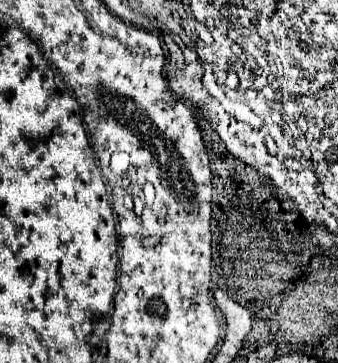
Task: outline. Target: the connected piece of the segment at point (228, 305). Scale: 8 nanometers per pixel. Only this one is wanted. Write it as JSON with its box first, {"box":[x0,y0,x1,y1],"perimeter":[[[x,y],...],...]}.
{"box":[213,289,251,341],"perimeter":[[[217,289],[213,293],[213,297],[227,323],[225,341],[229,341],[229,339],[243,341],[251,331],[251,313],[247,313],[247,309],[239,309],[239,305],[235,305],[235,301],[231,301],[231,297],[227,297],[227,293],[223,293],[223,289]]]}

